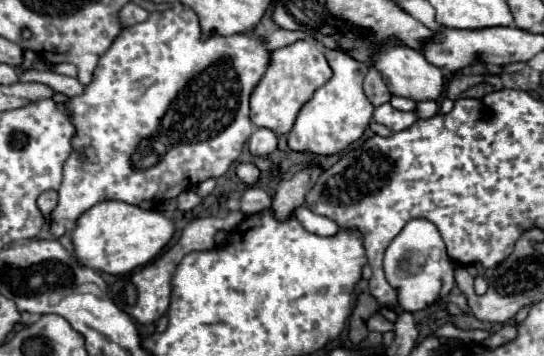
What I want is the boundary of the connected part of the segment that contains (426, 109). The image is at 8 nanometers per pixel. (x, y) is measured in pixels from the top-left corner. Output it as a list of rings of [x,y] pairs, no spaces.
[[[435,100],[419,102],[419,104],[417,104],[417,110],[415,110],[415,114],[417,114],[419,118],[431,118],[431,116],[435,116],[437,112],[439,112],[439,104],[437,104]]]

